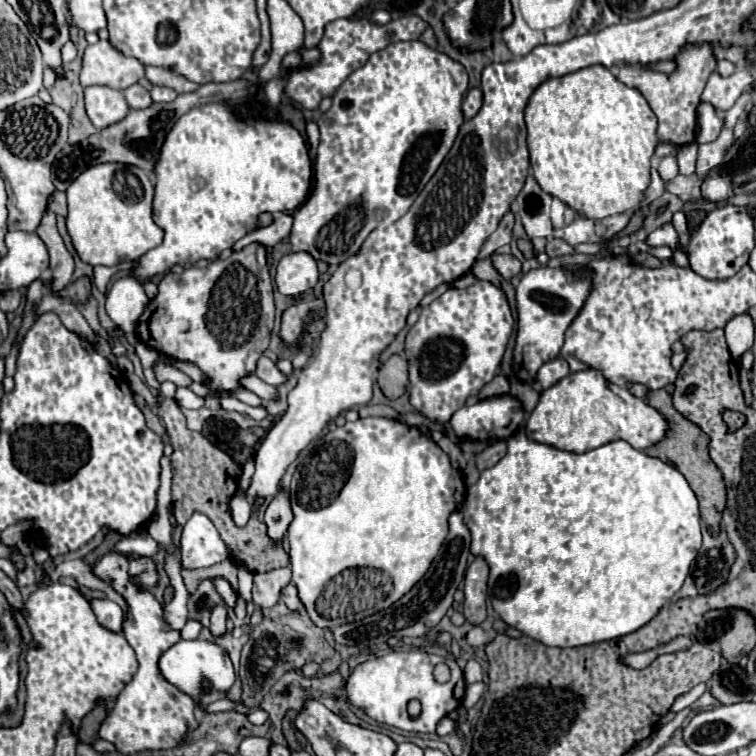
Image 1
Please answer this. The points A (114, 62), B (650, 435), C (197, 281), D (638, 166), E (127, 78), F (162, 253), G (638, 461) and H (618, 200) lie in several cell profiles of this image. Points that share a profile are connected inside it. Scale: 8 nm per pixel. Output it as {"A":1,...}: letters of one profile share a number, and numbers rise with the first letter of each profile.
{"A":1,"B":2,"C":3,"D":4,"E":1,"F":5,"G":6,"H":4}

